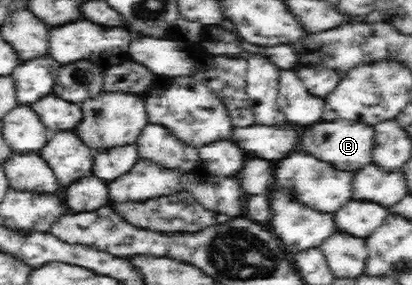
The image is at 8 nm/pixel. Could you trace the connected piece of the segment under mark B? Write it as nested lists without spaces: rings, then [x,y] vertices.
[[[336,119],[330,123],[310,124],[310,127],[302,133],[300,147],[302,151],[318,157],[326,163],[335,165],[338,169],[344,171],[356,172],[362,166],[373,163],[373,149],[375,146],[374,126],[367,123],[350,123],[348,119]]]

